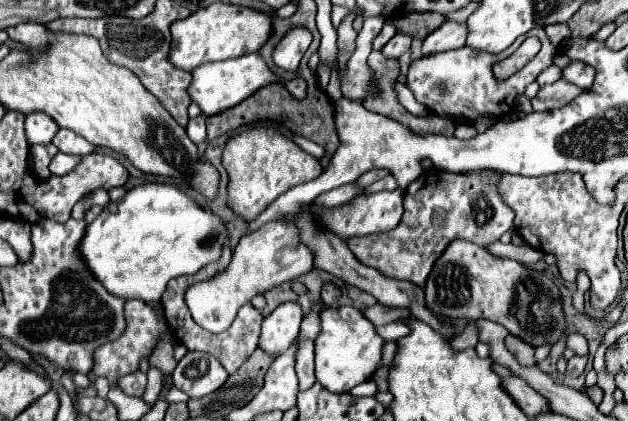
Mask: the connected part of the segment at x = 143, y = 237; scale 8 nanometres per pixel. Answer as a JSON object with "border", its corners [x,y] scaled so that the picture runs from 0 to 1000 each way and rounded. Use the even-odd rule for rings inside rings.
{"border":[[[223,435],[201,454],[191,477],[172,482],[166,501],[140,534],[140,549],[127,577],[127,606],[140,625],[140,639],[178,691],[197,710],[255,715],[264,672],[287,653],[309,653],[338,620],[347,620],[354,587],[363,577],[366,553],[354,515],[334,496],[318,492],[290,449],[274,435]]]}

